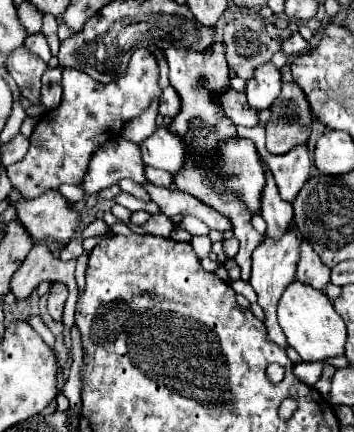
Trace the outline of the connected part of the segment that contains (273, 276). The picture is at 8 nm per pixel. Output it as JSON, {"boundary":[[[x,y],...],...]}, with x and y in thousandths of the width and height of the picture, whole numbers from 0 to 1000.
{"boundary":[[[833,530],[811,535],[788,558],[766,558],[766,553],[749,553],[732,576],[720,576],[715,586],[715,618],[709,618],[709,641],[703,641],[703,655],[709,664],[720,669],[726,678],[726,701],[732,711],[743,715],[749,725],[749,762],[754,762],[754,785],[777,799],[788,799],[794,808],[811,808],[811,785],[782,748],[782,729],[777,729],[777,715],[782,715],[782,697],[799,678],[799,669],[833,650],[833,613],[845,604],[845,563],[850,553],[833,544]]]}

